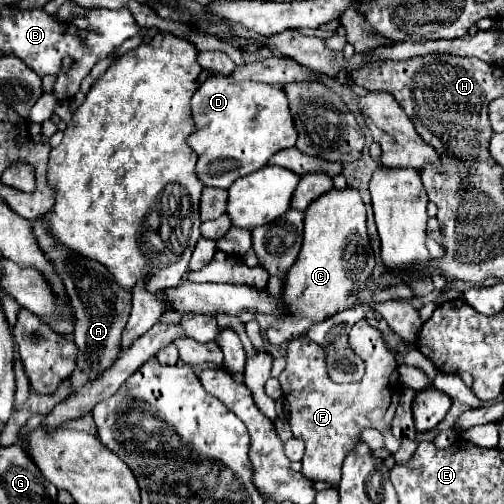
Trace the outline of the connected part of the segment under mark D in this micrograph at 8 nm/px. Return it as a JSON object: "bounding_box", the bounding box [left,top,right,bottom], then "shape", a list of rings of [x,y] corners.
{"bounding_box":[187,75,295,189],"shape":[[[213,75],[199,85],[191,103],[197,131],[187,143],[199,153],[197,175],[203,185],[229,189],[235,179],[265,167],[277,151],[295,147],[295,121],[281,85],[235,81],[231,77]]]}

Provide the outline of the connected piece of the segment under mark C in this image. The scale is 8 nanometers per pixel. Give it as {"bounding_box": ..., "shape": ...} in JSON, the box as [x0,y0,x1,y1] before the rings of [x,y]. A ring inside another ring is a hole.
{"bounding_box":[265,189,421,345],"shape":[[[355,189],[329,191],[315,199],[305,211],[305,233],[297,261],[287,271],[281,299],[285,303],[285,317],[277,319],[265,329],[269,345],[283,345],[301,335],[307,335],[311,325],[329,319],[339,311],[355,309],[357,305],[373,305],[375,311],[389,323],[389,327],[403,341],[415,343],[421,319],[417,309],[399,301],[375,301],[375,289],[367,287],[373,277],[373,253],[365,229],[365,205]]]}

